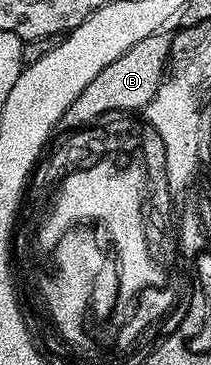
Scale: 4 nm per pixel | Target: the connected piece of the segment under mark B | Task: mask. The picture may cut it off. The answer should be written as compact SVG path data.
M162 36L146 37L141 39L141 43L133 43L133 47L129 47L129 51L121 55L121 59L109 63L109 67L105 67L105 71L101 71L101 75L97 75L97 79L93 79L93 83L89 83L89 87L85 87L85 91L81 91L77 99L73 99L65 115L61 115L60 125L84 126L85 121L96 113L102 113L103 109L143 105L143 101L147 101L151 93L157 93L157 87L163 81L167 57L171 53L171 37Z

